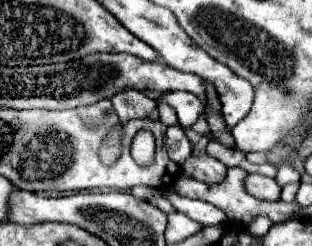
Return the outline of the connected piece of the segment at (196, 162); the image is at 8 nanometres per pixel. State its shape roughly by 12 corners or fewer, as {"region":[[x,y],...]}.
{"region":[[191,155],[181,173],[205,183],[219,183],[227,167],[211,155]]}

